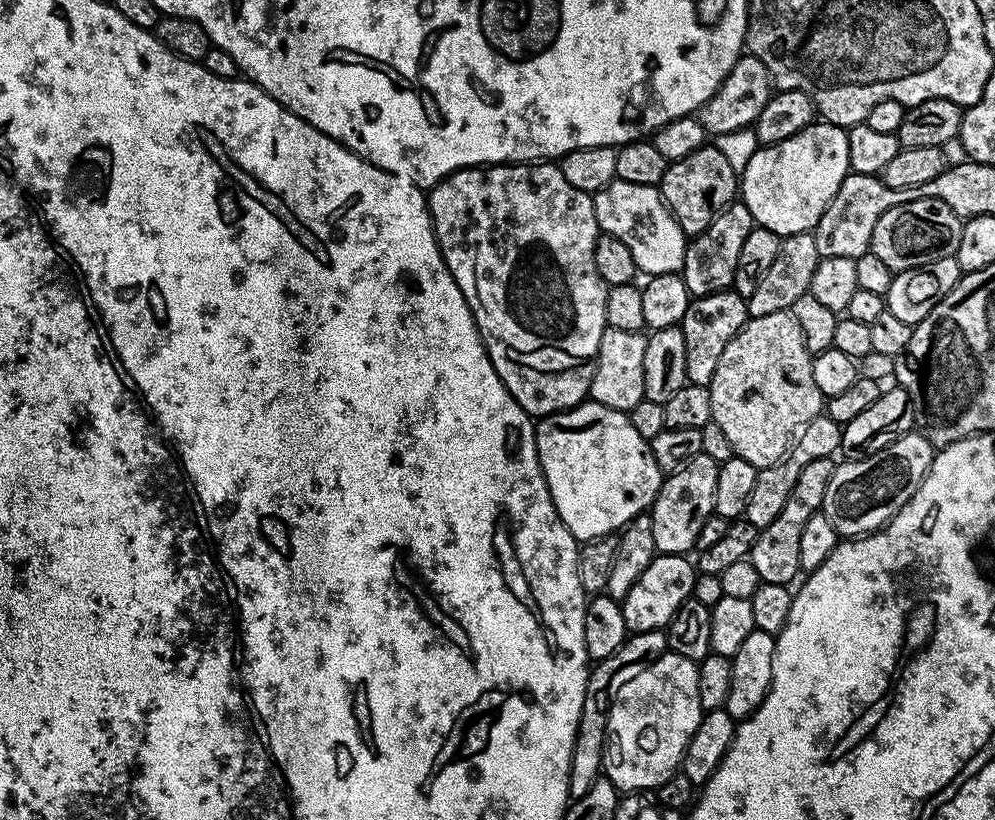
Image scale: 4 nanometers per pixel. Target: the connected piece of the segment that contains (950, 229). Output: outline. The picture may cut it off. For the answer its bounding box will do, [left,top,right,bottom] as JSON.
[870,196,964,273]

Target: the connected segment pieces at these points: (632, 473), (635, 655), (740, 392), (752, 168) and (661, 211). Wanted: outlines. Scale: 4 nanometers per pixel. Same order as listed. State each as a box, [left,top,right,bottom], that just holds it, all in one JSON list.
[[535,398,662,542],[568,631,668,800],[707,310,826,470],[738,122,849,238],[592,179,686,277]]

